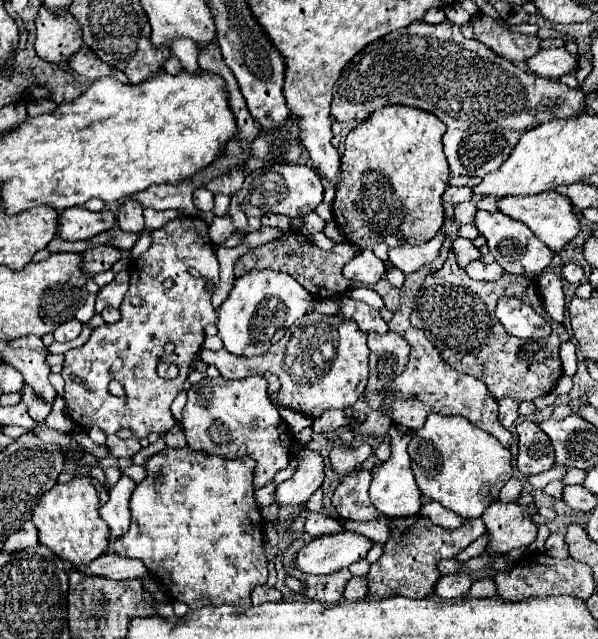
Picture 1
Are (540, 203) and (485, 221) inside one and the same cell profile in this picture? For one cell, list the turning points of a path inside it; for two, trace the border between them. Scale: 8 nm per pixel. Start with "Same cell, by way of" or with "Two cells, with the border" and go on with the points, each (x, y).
Two cells, with the border (498, 211), (504, 212), (509, 218), (514, 218), (526, 224), (539, 240), (542, 240), (551, 250), (556, 251), (557, 254)

